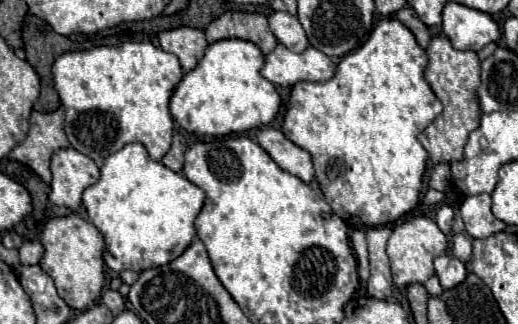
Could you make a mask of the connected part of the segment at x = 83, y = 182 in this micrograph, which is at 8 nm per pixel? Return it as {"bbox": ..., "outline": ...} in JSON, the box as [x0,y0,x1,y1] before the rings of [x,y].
{"bbox":[48,148,100,210],"outline":[[[60,148],[50,158],[52,184],[48,200],[56,206],[76,210],[82,202],[82,192],[96,184],[100,174],[92,158],[80,154],[74,148]]]}

